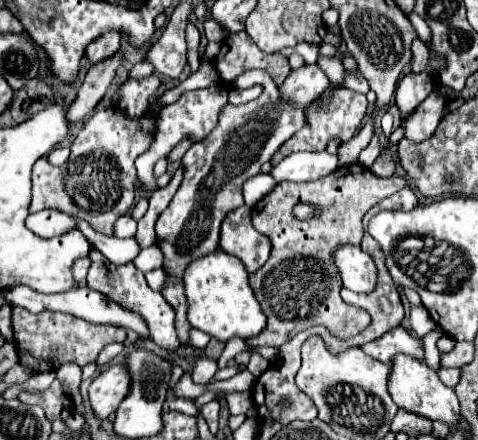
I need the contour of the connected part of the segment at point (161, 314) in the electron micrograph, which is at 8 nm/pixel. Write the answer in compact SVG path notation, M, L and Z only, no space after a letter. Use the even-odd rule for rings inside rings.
M95 247L89 251L89 259L91 259L91 267L89 267L89 275L87 275L87 285L95 291L101 291L105 293L107 297L123 303L123 307L139 313L147 325L151 327L151 339L159 345L159 347L165 347L165 349L177 349L181 343L175 335L175 327L173 327L173 321L175 321L175 311L171 309L171 305L165 301L165 297L159 293L159 291L153 291L149 285L147 285L147 279L145 275L133 265L133 263L127 263L127 265L113 265L109 263L109 259L103 257L103 253L99 253Z

